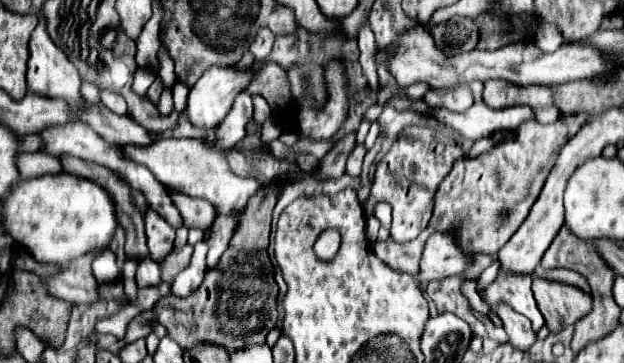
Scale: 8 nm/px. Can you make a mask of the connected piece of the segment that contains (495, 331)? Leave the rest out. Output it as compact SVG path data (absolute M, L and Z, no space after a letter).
M474 311L474 315L484 323L490 338L494 338L498 344L508 344L508 336L506 336L506 332L500 326L496 326L490 318L477 311Z

